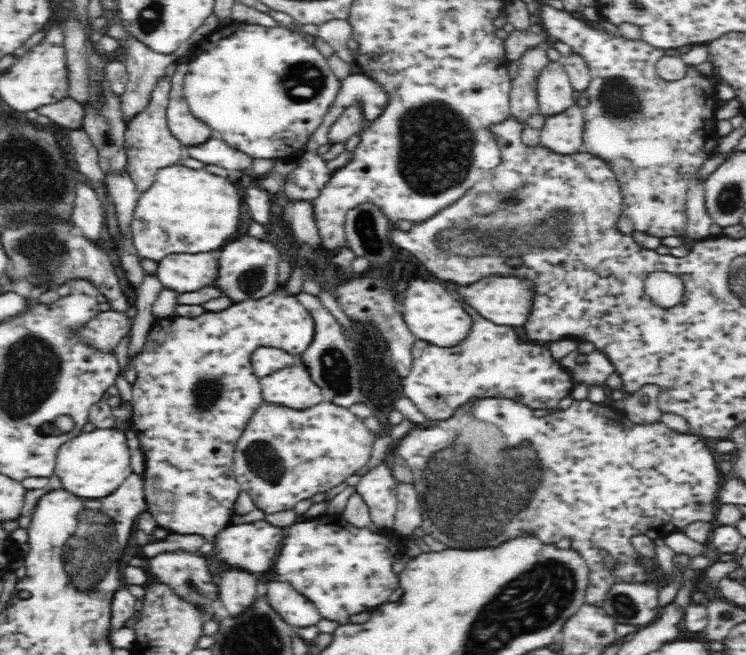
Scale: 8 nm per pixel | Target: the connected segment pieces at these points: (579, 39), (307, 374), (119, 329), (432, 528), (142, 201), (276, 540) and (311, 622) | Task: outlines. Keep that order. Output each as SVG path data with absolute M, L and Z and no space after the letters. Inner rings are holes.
M538 4L538 15L540 16L541 27L545 30L550 41L565 42L570 46L572 53L580 55L584 62L588 65L591 74L591 83L587 88L585 95L589 98L589 105L584 108L585 114L585 132L583 138L584 151L592 153L594 156L600 157L605 160L611 168L614 169L616 176L619 177L620 194L622 198L622 212L623 215L630 220L634 231L640 231L644 234L654 235L660 239L664 237L680 237L684 236L684 228L687 219L686 204L688 200L688 184L694 180L694 174L698 172L702 164L715 154L715 150L718 146L719 135L716 133L716 117L715 111L718 107L718 99L716 97L716 86L710 83L709 78L702 75L698 75L692 67L688 72L680 78L680 80L674 80L670 82L664 80L656 70L657 62L664 57L664 51L653 50L652 46L648 46L646 42L642 42L640 39L631 40L624 37L612 37L604 30L593 29L590 25L586 25L580 19L572 17L571 13L564 10L554 9L549 5Z
M294 355L293 364L258 379L264 401L295 409L310 408L324 401L319 384L312 378L312 369L303 358Z
M105 307L101 314L88 324L84 337L96 348L116 348L118 342L129 334L130 322L132 320L126 318L126 314Z
M480 398L480 400L475 400L468 408L456 412L448 420L432 423L432 427L410 430L400 442L396 443L396 446L398 446L395 451L414 470L414 483L420 492L420 498L424 498L422 500L424 508L421 508L423 522L420 524L420 528L424 528L425 533L429 533L450 548L472 548L472 546L480 548L482 544L492 544L492 540L498 540L498 544L500 544L500 540L508 540L508 536L515 535L512 532L516 532L516 528L520 528L520 524L531 525L531 528L535 528L535 532L538 532L542 540L551 541L552 544L564 537L569 537L572 539L571 548L576 549L583 556L589 570L590 586L587 588L588 592L585 600L588 604L600 606L606 591L618 580L645 580L646 578L646 571L642 569L642 565L636 563L638 554L630 544L632 536L637 534L664 535L669 529L682 530L693 522L710 524L717 519L719 488L722 482L720 478L722 475L718 472L714 453L706 446L704 438L700 435L691 432L676 432L660 423L660 421L632 421L632 419L620 418L620 416L615 418L610 413L609 408L590 402L587 398L575 400L568 410L556 410L545 417L535 417L532 415L532 411L524 408L524 405L508 400L508 398ZM602 552L610 552L625 568L620 567L614 576L608 576L608 573L602 567L602 564L604 564Z
M182 164L158 169L150 188L140 192L129 221L130 240L139 260L152 260L157 266L170 254L198 254L222 249L238 230L242 198L238 188L224 177L209 173L206 169L189 169Z
M266 519L250 522L250 524L230 526L224 532L220 532L220 536L216 538L216 546L220 550L218 560L228 560L227 564L248 568L252 573L264 572L264 570L268 570L272 566L284 536L286 536L286 528L284 526L272 524Z
M269 582L266 585L267 599L272 608L291 626L296 628L310 628L316 626L322 616L300 596L294 588L288 588L288 584L281 582Z

